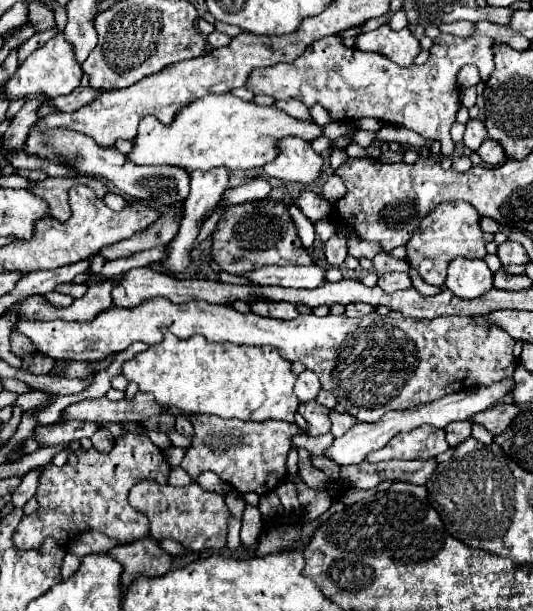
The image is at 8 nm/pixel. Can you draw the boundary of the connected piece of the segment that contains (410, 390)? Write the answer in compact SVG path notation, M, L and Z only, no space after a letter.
M167 298L147 300L135 308L115 308L111 306L91 322L65 322L65 320L49 320L49 322L19 322L17 330L31 338L39 352L45 356L59 360L99 360L107 358L109 354L125 350L133 342L147 342L157 344L163 340L163 328L167 328L177 338L189 338L191 334L203 334L209 342L235 342L247 346L273 346L279 350L283 358L289 362L301 362L307 370L319 376L323 390L329 390L337 402L357 418L359 422L379 422L379 418L389 410L407 410L417 404L433 402L443 398L445 394L461 392L473 384L495 384L503 382L513 376L515 372L515 356L513 346L515 340L499 330L483 322L483 318L463 318L463 316L439 316L433 320L417 320L405 318L399 312L389 312L387 316L367 314L363 318L347 318L347 316L333 316L327 314L323 318L315 314L301 314L293 320L275 320L263 318L257 314L241 314L231 306L225 304L211 304L211 302L185 302L173 304Z

